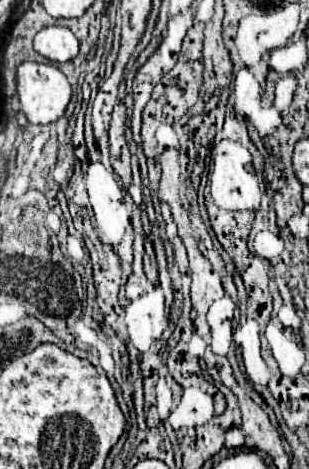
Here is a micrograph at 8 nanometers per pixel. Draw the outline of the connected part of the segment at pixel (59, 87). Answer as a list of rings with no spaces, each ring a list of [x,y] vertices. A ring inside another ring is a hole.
[[[30,61],[18,67],[16,91],[18,91],[24,115],[28,117],[30,123],[36,123],[36,125],[48,125],[58,121],[64,115],[72,95],[70,83],[64,77],[64,73],[60,73],[54,65],[42,65],[42,63],[30,63]]]

